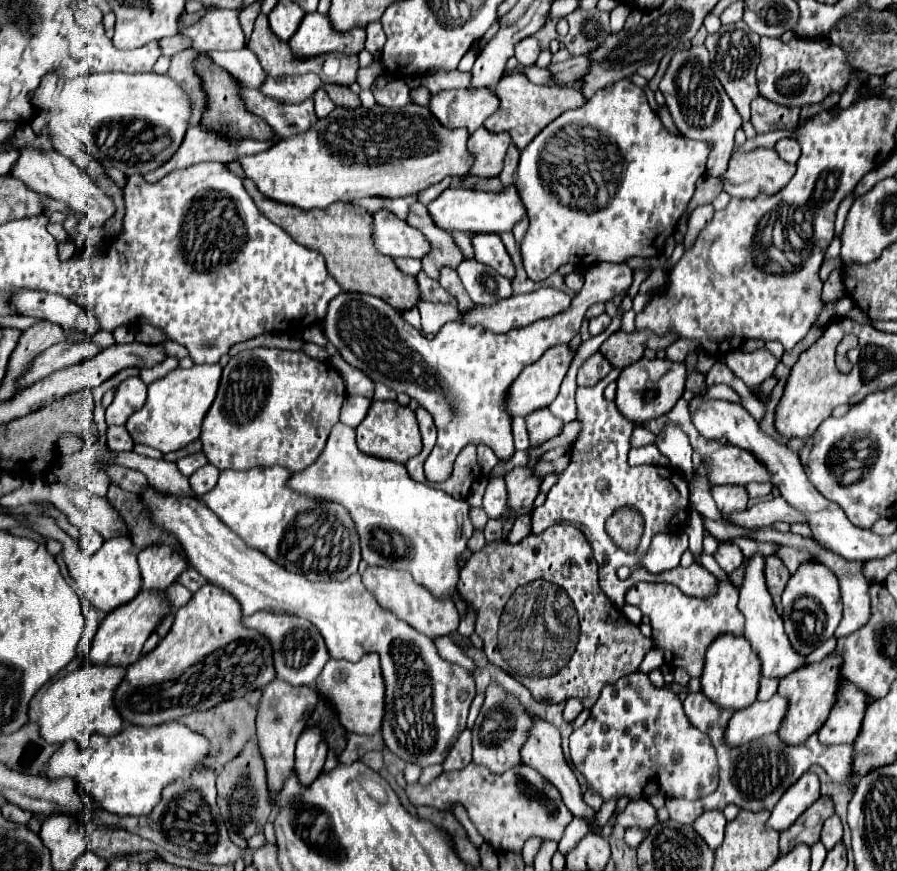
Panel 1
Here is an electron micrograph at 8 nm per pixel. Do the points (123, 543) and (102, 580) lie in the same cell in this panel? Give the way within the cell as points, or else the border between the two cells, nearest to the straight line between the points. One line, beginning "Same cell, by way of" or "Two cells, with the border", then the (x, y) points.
Same cell, by way of (110, 560), (105, 582)

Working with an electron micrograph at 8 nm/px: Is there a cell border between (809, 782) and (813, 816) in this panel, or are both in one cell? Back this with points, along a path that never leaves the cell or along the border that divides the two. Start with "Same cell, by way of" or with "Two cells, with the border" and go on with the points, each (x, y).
Two cells, with the border (780, 832), (789, 829), (798, 820), (798, 817), (800, 817), (800, 815), (802, 815), (802, 813), (808, 807), (811, 807), (819, 798), (821, 798)

